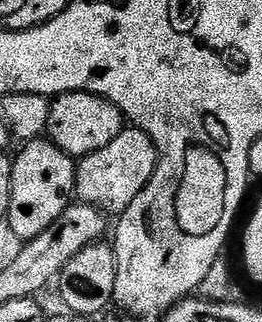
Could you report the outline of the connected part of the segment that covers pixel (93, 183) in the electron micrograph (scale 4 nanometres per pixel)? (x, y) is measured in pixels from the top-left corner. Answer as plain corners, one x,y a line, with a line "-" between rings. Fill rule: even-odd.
126,128
119,136
115,136
115,140
111,140
111,144
107,144
107,148
99,148
99,152
91,152
80,159
76,197
84,205
104,210
106,215
119,216
131,208
131,200
135,200
135,196
147,188
156,167
157,149
153,141
142,130

